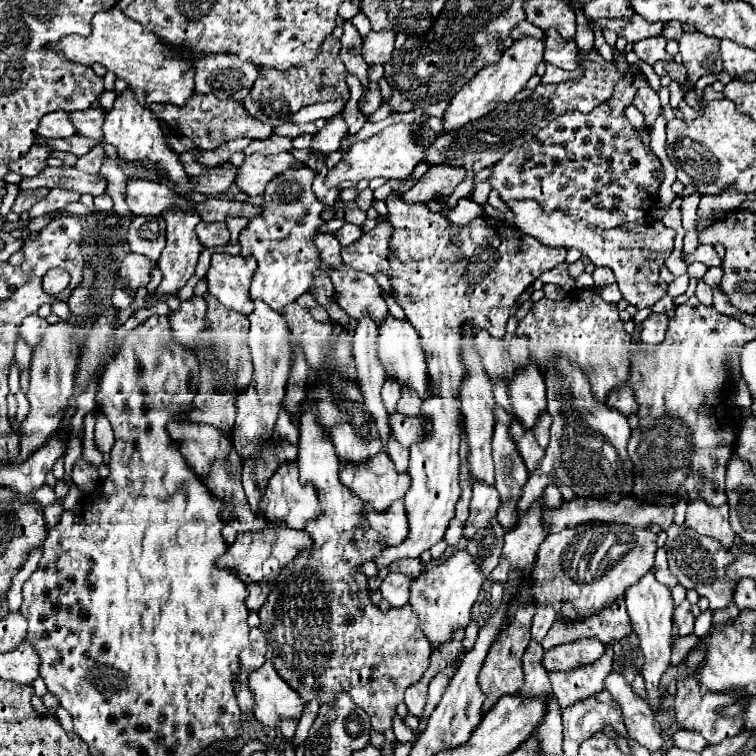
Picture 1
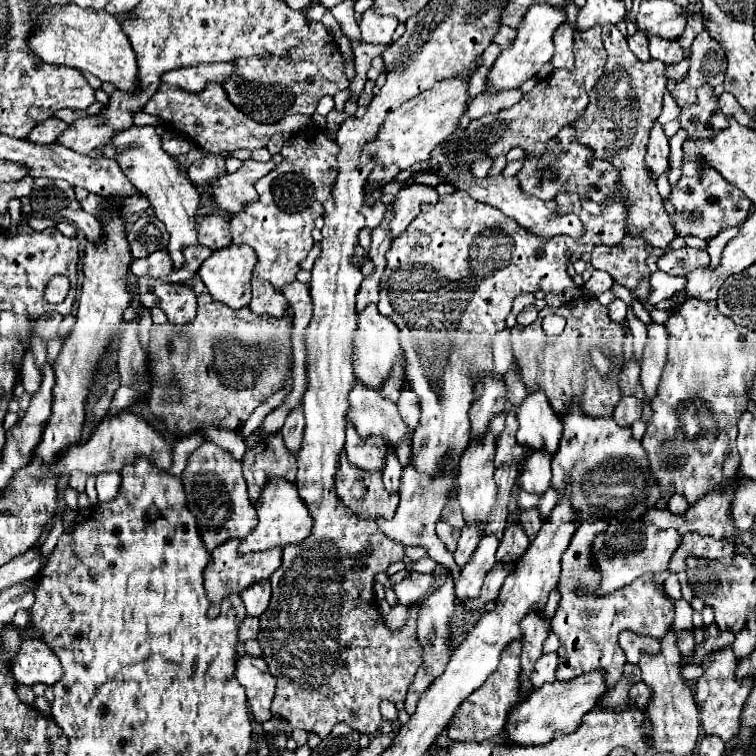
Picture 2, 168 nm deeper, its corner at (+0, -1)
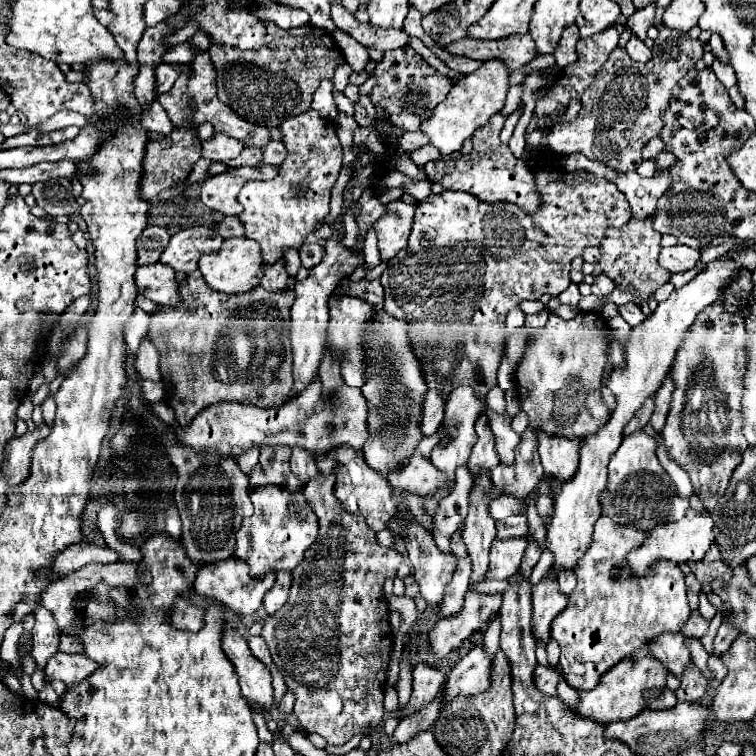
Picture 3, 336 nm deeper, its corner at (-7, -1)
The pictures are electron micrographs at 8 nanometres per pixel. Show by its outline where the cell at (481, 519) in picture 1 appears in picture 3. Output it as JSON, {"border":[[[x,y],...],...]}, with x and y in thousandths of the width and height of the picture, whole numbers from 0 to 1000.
{"border":[[[612,737],[612,739],[607,739],[602,761],[599,761],[597,771],[591,774],[589,790],[581,800],[581,813],[583,816],[597,816],[599,811],[607,811],[607,806],[612,803],[612,790],[618,784],[620,766],[623,766],[623,739]]]}

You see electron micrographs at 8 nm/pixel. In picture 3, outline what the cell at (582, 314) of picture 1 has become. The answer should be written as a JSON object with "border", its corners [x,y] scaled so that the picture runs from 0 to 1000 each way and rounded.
{"border":[[[769,411],[755,425],[747,425],[737,417],[726,417],[726,425],[716,435],[716,440],[700,448],[681,493],[689,541],[697,546],[702,565],[745,578],[774,578],[790,573],[790,567],[795,567],[806,557],[808,546],[795,525],[795,496],[803,478],[806,451],[808,451],[806,433],[795,422],[795,417]]]}

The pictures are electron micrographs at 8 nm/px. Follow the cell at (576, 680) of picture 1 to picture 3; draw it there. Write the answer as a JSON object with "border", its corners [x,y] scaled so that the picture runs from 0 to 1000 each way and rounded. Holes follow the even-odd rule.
{"border":[[[792,684],[787,692],[784,716],[776,731],[763,742],[763,776],[753,784],[753,798],[729,827],[729,843],[742,853],[739,880],[745,898],[758,911],[784,911],[792,896],[824,869],[853,856],[872,837],[901,837],[914,806],[906,787],[906,761],[888,742],[872,742],[869,755],[840,769],[829,758],[829,729],[848,721],[853,705],[840,697],[816,694],[806,684]],[[819,753],[819,761],[811,755]]]}

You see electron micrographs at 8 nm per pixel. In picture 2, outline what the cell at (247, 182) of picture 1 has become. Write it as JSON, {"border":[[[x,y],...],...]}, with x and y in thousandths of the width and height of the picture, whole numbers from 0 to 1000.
{"border":[[[370,205],[368,210],[362,208],[354,216],[341,216],[328,210],[320,216],[320,221],[312,229],[278,239],[280,266],[302,282],[315,282],[325,269],[339,266],[341,255],[336,250],[336,242],[352,229],[357,229],[370,216],[370,210],[373,210]]]}

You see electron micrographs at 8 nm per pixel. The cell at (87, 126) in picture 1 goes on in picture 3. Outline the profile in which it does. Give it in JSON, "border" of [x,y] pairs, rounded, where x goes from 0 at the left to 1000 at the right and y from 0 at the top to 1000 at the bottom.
{"border":[[[78,147],[65,160],[60,160],[57,165],[49,165],[49,171],[73,173],[73,171],[83,171],[83,168],[91,168],[91,165],[110,168],[110,165],[115,165],[115,155],[110,155],[110,152],[99,149],[99,147]]]}

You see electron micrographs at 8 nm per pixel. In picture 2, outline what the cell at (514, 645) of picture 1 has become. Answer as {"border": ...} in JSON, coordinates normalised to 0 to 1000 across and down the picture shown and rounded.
{"border":[[[677,848],[661,866],[659,885],[643,898],[643,903],[635,911],[630,911],[630,917],[624,917],[624,922],[619,922],[619,927],[614,927],[614,933],[608,933],[608,938],[601,943],[598,954],[590,962],[593,975],[598,980],[643,980],[664,970],[667,954],[672,948],[672,938],[683,933],[688,917],[688,903],[685,903],[688,861],[690,861],[690,851]]]}

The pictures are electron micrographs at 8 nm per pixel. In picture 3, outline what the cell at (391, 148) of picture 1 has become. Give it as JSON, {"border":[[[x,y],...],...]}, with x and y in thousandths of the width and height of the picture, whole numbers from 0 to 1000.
{"border":[[[663,81],[636,83],[636,89],[631,94],[626,94],[623,99],[615,99],[612,104],[607,104],[599,112],[599,118],[594,120],[589,134],[583,134],[573,144],[570,155],[557,163],[554,173],[560,179],[565,179],[567,192],[575,192],[586,205],[607,200],[612,187],[618,181],[623,181],[623,176],[634,165],[642,165],[644,155],[649,155],[649,149],[657,149],[660,144],[665,144],[668,126],[671,126],[671,118],[673,118],[671,104],[673,104],[673,94],[668,91],[668,86]]]}

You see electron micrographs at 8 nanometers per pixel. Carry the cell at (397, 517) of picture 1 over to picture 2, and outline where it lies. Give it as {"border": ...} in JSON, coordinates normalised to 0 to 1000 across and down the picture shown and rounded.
{"border":[[[545,607],[540,610],[534,626],[532,626],[532,660],[529,668],[524,673],[524,681],[516,689],[500,689],[500,697],[516,710],[524,713],[534,721],[556,721],[566,729],[566,737],[574,739],[582,747],[595,750],[601,765],[607,761],[607,750],[601,745],[598,731],[590,729],[587,718],[579,713],[577,708],[577,692],[582,689],[582,679],[590,668],[593,660],[593,647],[598,647],[601,642],[601,631],[587,631],[587,626],[582,626],[582,631],[561,631],[561,626],[550,626]]]}

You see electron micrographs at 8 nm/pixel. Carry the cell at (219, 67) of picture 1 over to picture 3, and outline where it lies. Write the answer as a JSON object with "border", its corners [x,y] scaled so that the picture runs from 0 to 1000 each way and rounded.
{"border":[[[216,83],[216,86],[210,86],[210,91],[205,91],[210,126],[221,123],[229,115],[229,110],[234,107],[234,102],[242,99],[242,97],[253,102],[253,89],[250,86],[234,86],[234,83]]]}

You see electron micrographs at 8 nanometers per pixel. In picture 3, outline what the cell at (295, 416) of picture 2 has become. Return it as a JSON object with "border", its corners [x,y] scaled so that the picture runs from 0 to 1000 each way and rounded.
{"border":[[[385,591],[385,623],[398,631],[401,639],[406,639],[411,631],[417,631],[417,626],[422,626],[417,602],[401,591]]]}

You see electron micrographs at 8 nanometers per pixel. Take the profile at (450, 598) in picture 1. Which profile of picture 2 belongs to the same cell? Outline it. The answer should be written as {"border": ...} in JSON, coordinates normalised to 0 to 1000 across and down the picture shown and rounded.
{"border":[[[640,708],[635,713],[632,726],[622,737],[619,747],[608,755],[606,766],[601,766],[603,790],[608,795],[624,792],[624,790],[630,790],[635,784],[635,776],[638,776],[638,769],[640,769],[643,758],[656,745],[656,726],[659,726],[659,721],[661,721],[661,713],[656,713],[653,708]]]}

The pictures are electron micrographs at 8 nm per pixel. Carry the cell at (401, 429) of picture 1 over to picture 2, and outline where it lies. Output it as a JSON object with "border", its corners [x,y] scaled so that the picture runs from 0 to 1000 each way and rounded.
{"border":[[[468,507],[460,533],[463,538],[458,552],[463,554],[476,578],[505,575],[524,589],[540,573],[540,565],[529,554],[524,536],[508,528],[495,515],[481,515],[481,509]]]}

